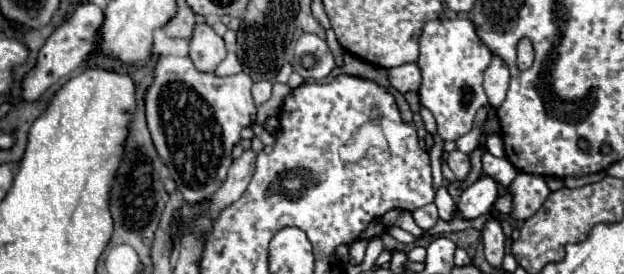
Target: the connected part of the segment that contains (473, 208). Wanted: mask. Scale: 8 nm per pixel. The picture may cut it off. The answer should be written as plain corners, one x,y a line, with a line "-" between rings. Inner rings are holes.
482,176
478,182
468,186
462,196
458,198
458,214
462,220
476,220
492,210
492,204
496,202
498,190
496,180
490,176

